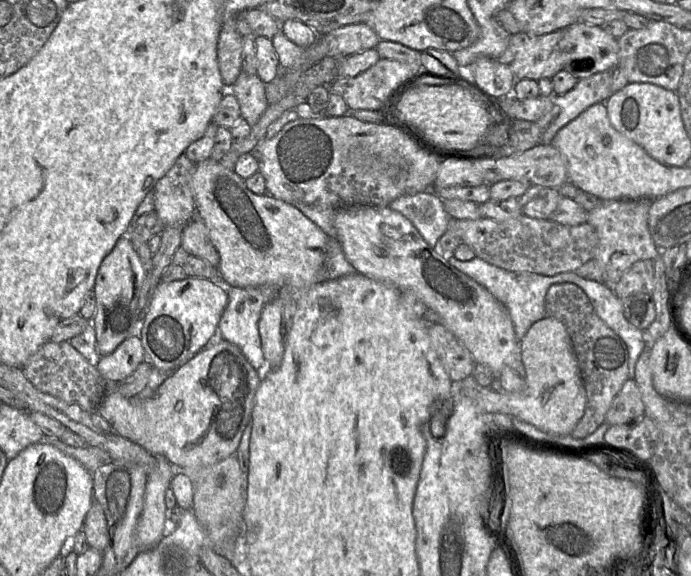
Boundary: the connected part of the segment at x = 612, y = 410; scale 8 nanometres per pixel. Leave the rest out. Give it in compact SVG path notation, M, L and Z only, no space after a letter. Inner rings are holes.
M628 379L613 399L605 416L609 426L634 423L644 416L644 404L634 379Z

